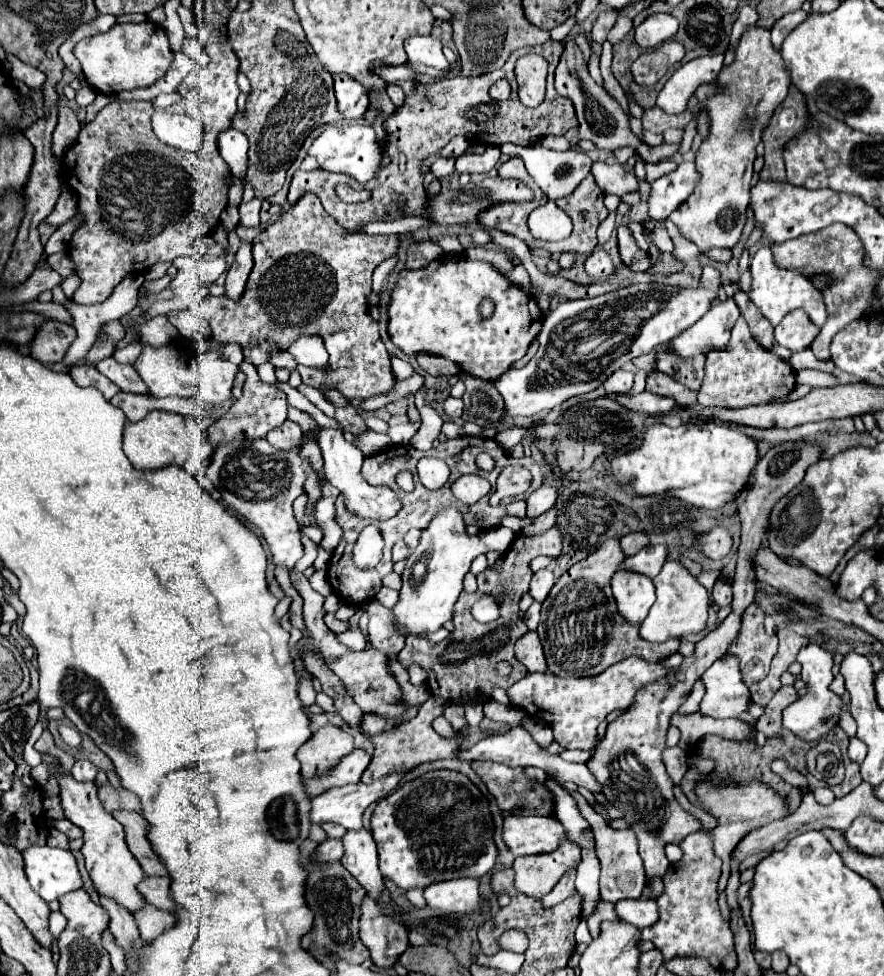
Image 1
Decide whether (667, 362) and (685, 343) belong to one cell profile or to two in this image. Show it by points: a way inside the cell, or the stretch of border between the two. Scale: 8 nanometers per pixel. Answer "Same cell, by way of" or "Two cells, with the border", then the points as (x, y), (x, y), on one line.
Two cells, with the border (666, 344), (670, 352), (674, 352), (674, 354), (677, 354), (678, 356), (681, 356), (685, 359), (696, 357), (700, 354), (706, 354)

